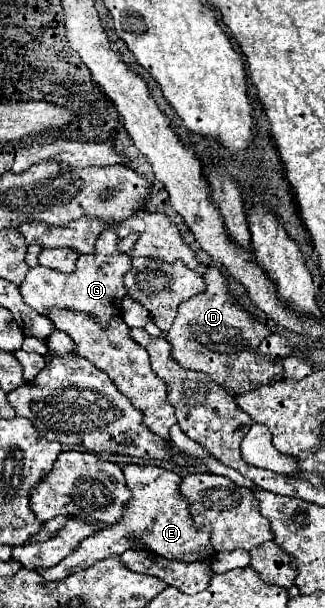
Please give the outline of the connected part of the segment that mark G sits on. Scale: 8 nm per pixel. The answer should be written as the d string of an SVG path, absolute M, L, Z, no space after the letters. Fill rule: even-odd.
M107 230L97 240L93 254L79 256L77 270L73 274L67 276L45 266L35 266L29 268L19 290L25 304L29 304L33 310L37 310L43 316L47 316L47 312L55 308L73 310L73 312L89 314L95 322L107 326L107 322L113 320L115 310L121 310L121 296L127 294L123 286L123 276L129 270L131 270L131 258L117 250L117 236L111 230Z

